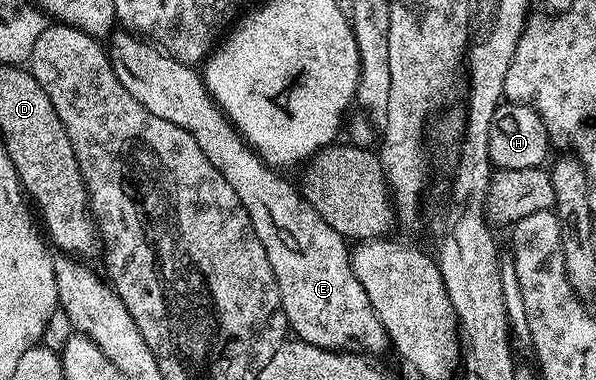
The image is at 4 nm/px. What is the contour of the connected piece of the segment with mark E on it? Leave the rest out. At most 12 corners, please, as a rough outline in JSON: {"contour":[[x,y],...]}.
{"contour":[[116,29],[116,77],[199,142],[263,242],[294,337],[389,335],[351,248],[233,127],[202,75]]}

